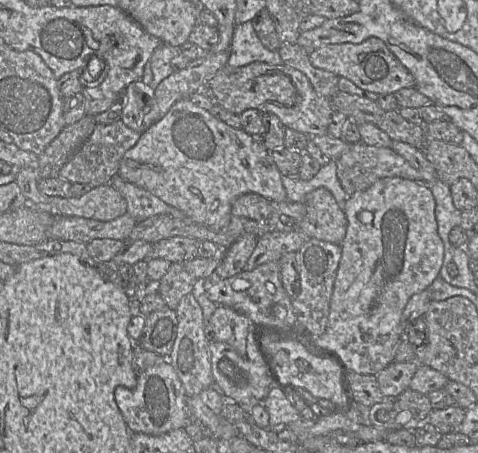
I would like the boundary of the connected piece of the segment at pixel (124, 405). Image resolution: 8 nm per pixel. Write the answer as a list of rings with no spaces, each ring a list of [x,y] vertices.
[[[168,357],[148,368],[137,377],[135,388],[128,389],[124,386],[117,386],[114,390],[116,404],[130,433],[143,433],[150,436],[160,436],[170,431],[185,428],[188,423],[188,409],[184,388],[170,363]]]

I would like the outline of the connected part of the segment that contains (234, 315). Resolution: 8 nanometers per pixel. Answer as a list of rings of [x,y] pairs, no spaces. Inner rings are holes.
[[[218,305],[211,317],[214,340],[230,345],[240,356],[246,356],[247,337],[253,323],[236,310]]]

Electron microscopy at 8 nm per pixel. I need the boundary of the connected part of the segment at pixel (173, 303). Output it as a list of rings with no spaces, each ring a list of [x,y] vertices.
[[[172,263],[159,282],[158,293],[166,306],[175,311],[182,297],[191,293],[196,287],[198,279],[185,269],[183,263]]]

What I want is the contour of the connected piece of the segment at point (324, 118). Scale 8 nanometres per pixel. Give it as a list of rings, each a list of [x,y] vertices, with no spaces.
[[[252,62],[246,66],[224,66],[211,76],[204,90],[229,112],[241,115],[245,110],[257,109],[261,113],[276,115],[285,128],[308,136],[327,134],[334,107],[331,98],[319,95],[301,71],[285,64],[270,65]]]

